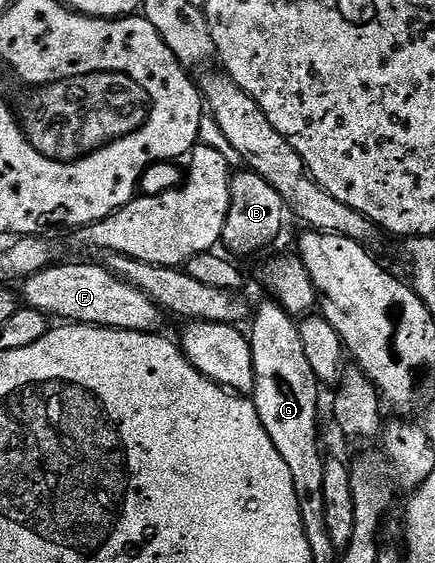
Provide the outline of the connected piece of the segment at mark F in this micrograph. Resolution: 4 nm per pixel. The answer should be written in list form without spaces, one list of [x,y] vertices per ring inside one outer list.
[[[69,262],[66,266],[52,264],[20,283],[20,297],[28,309],[43,312],[53,320],[61,318],[57,320],[69,324],[102,326],[144,334],[160,331],[163,314],[159,307],[142,290],[129,282],[122,282],[112,270],[101,266],[92,266],[89,262]]]

